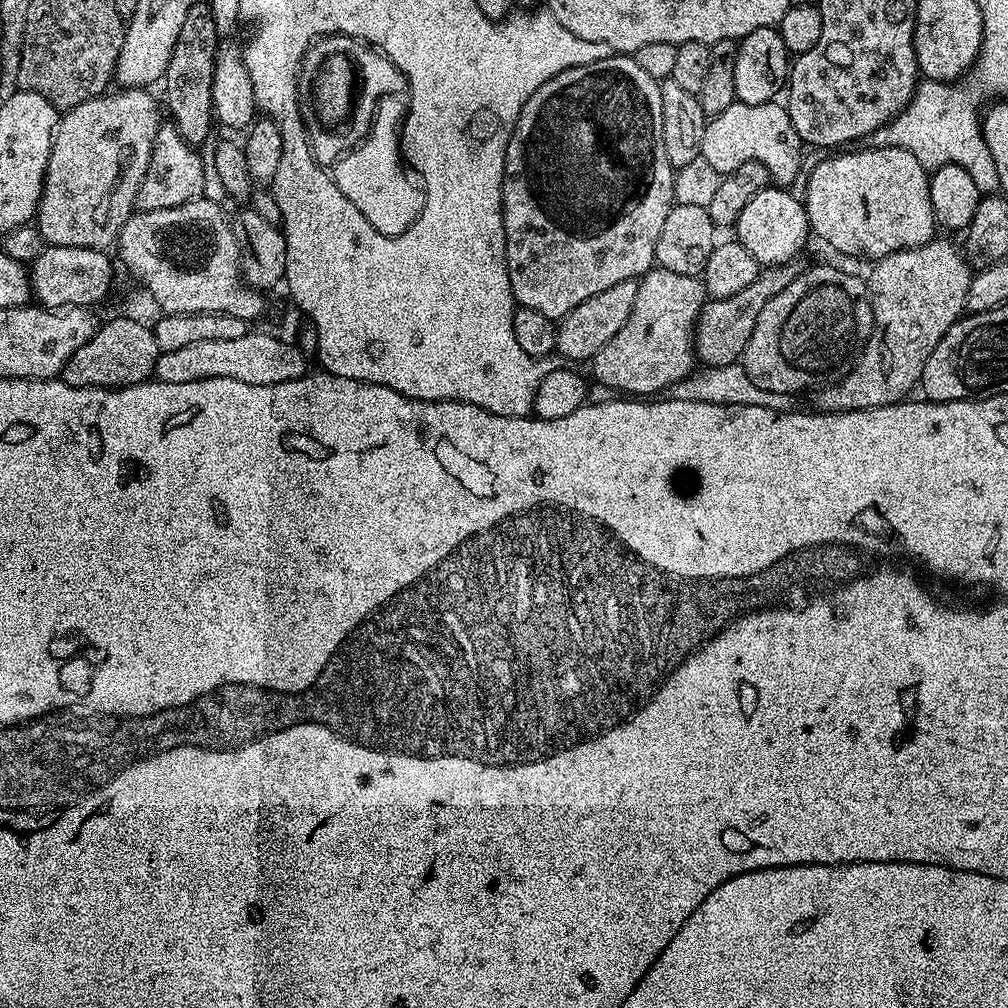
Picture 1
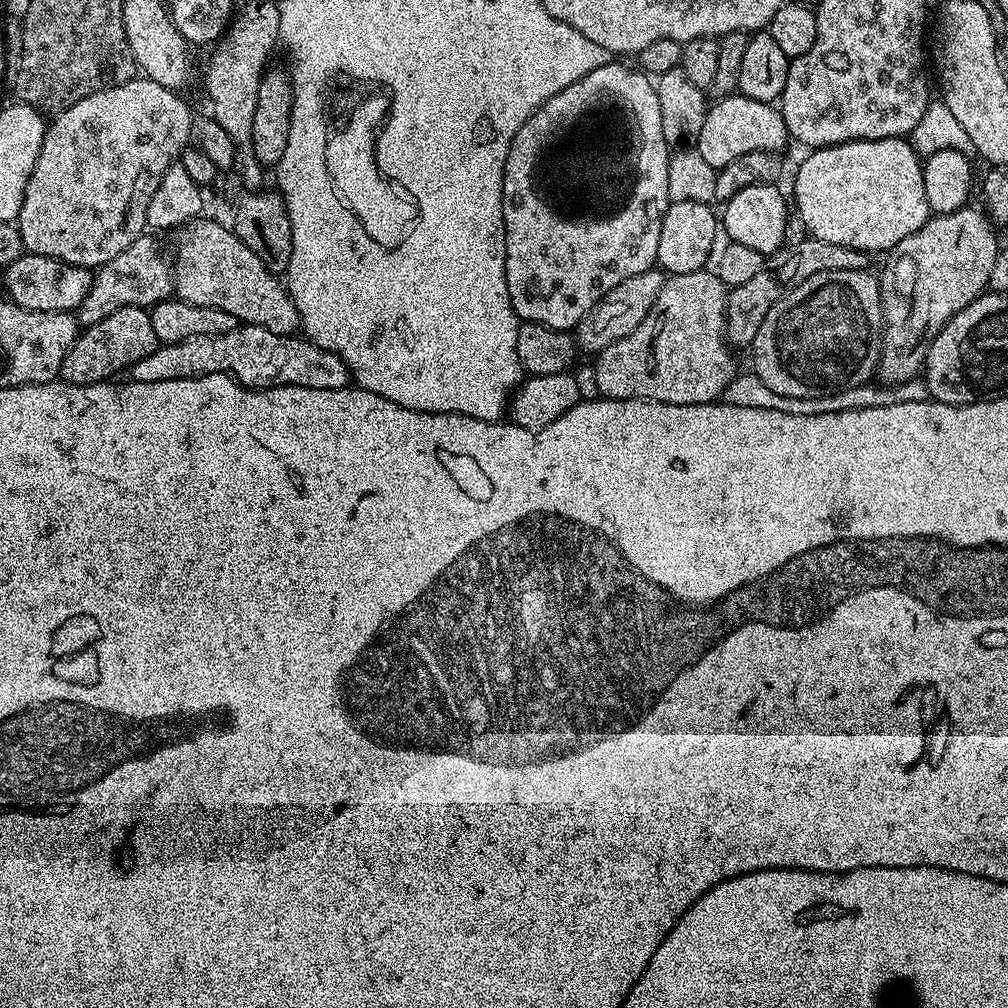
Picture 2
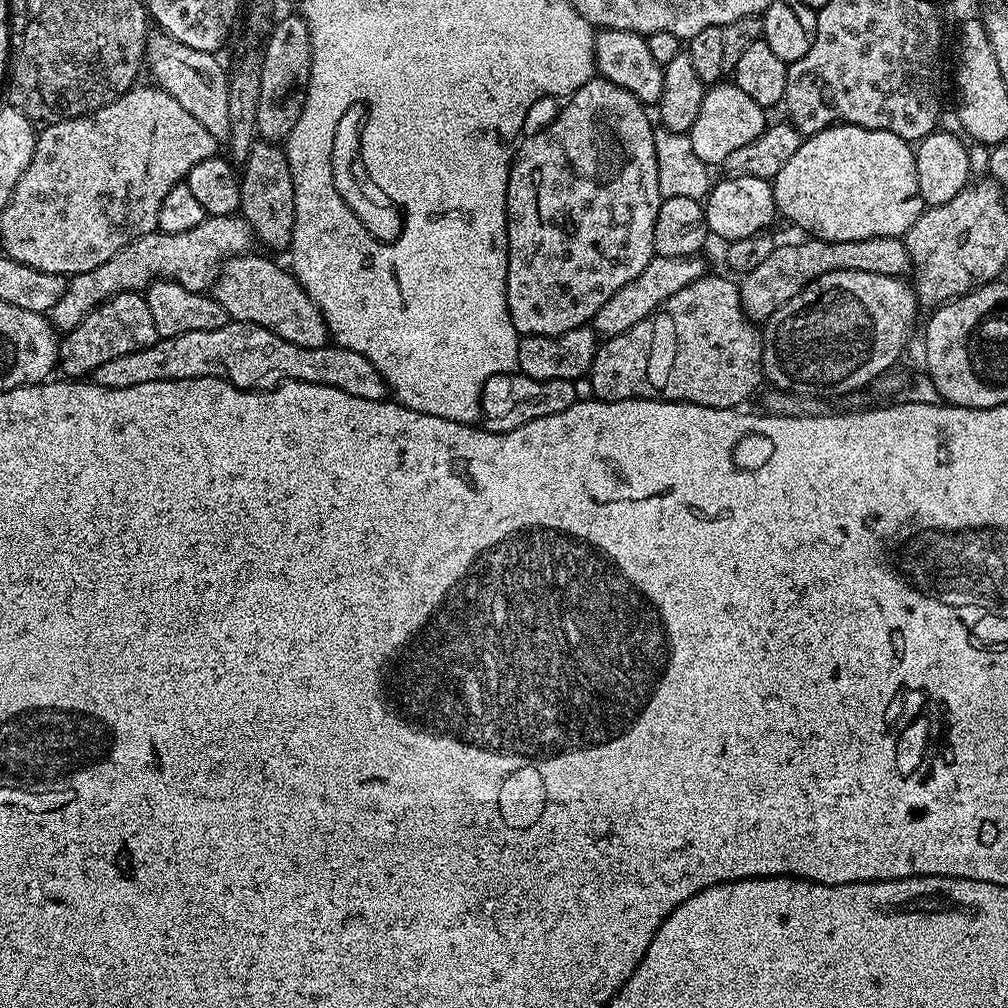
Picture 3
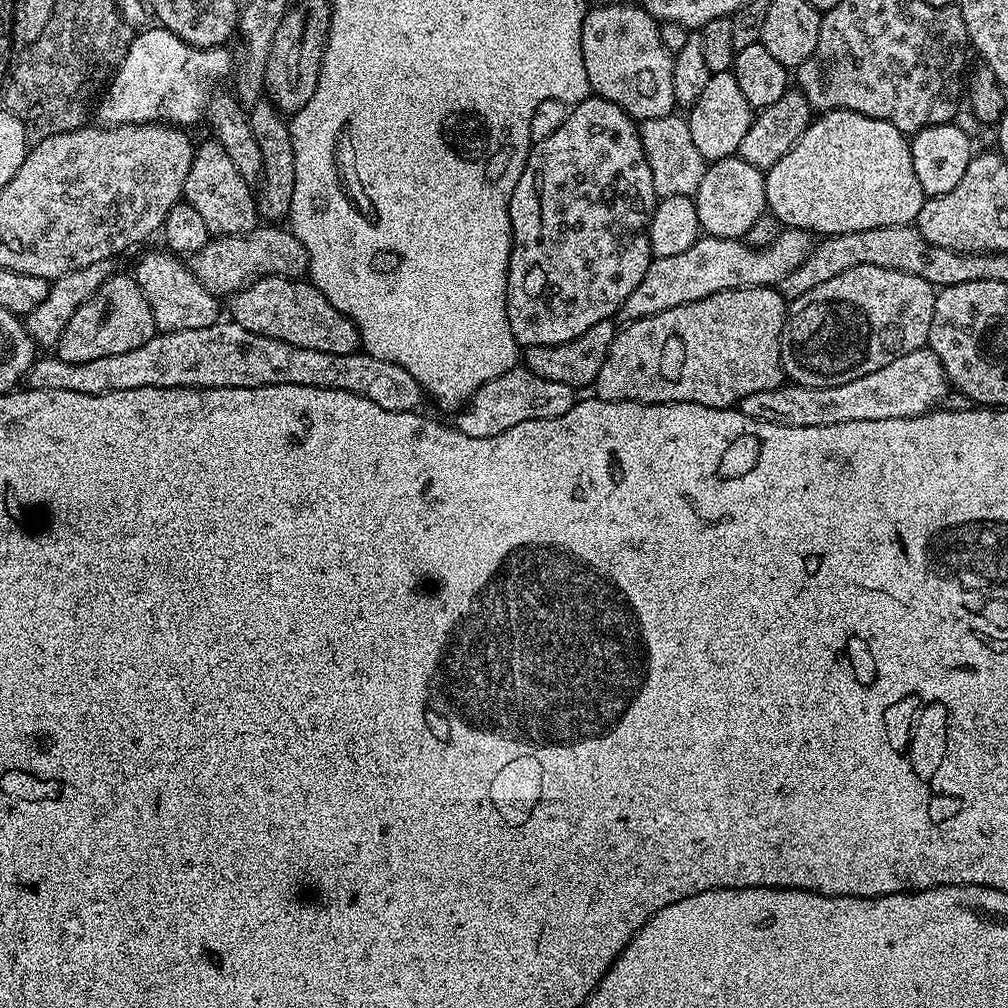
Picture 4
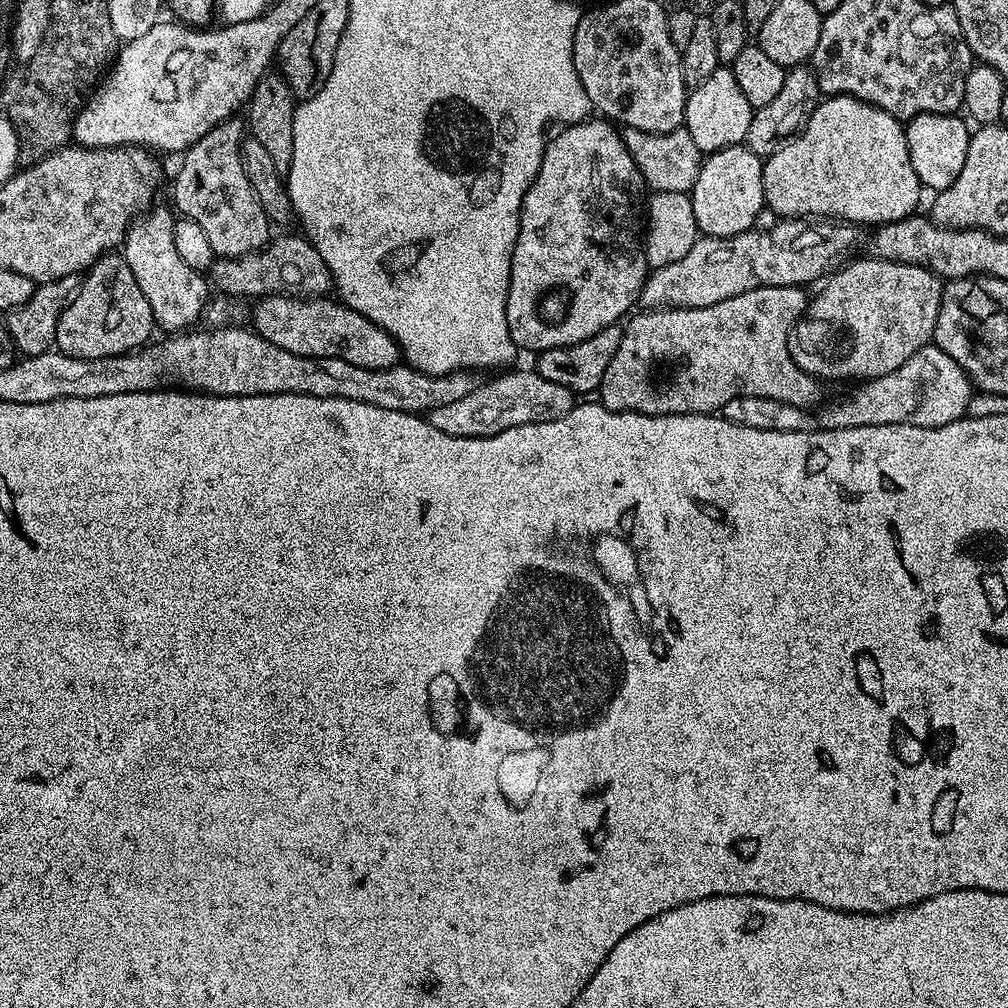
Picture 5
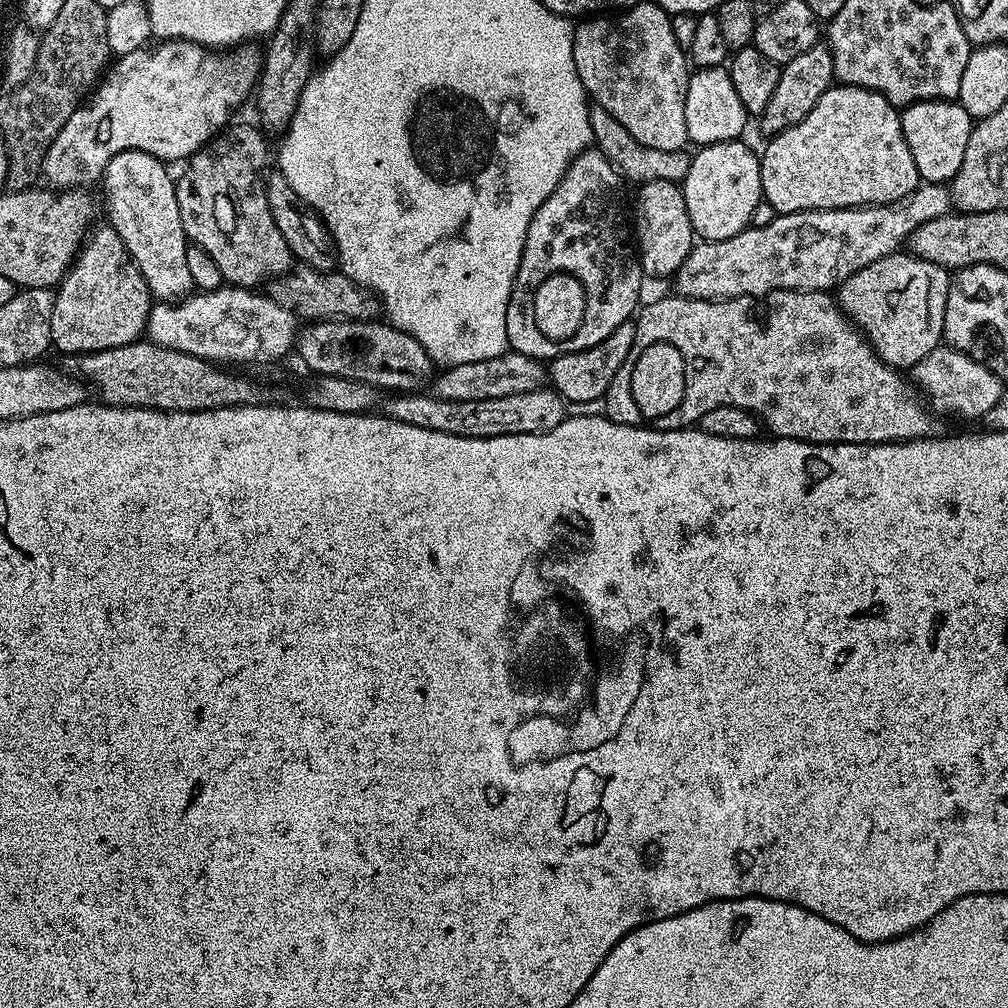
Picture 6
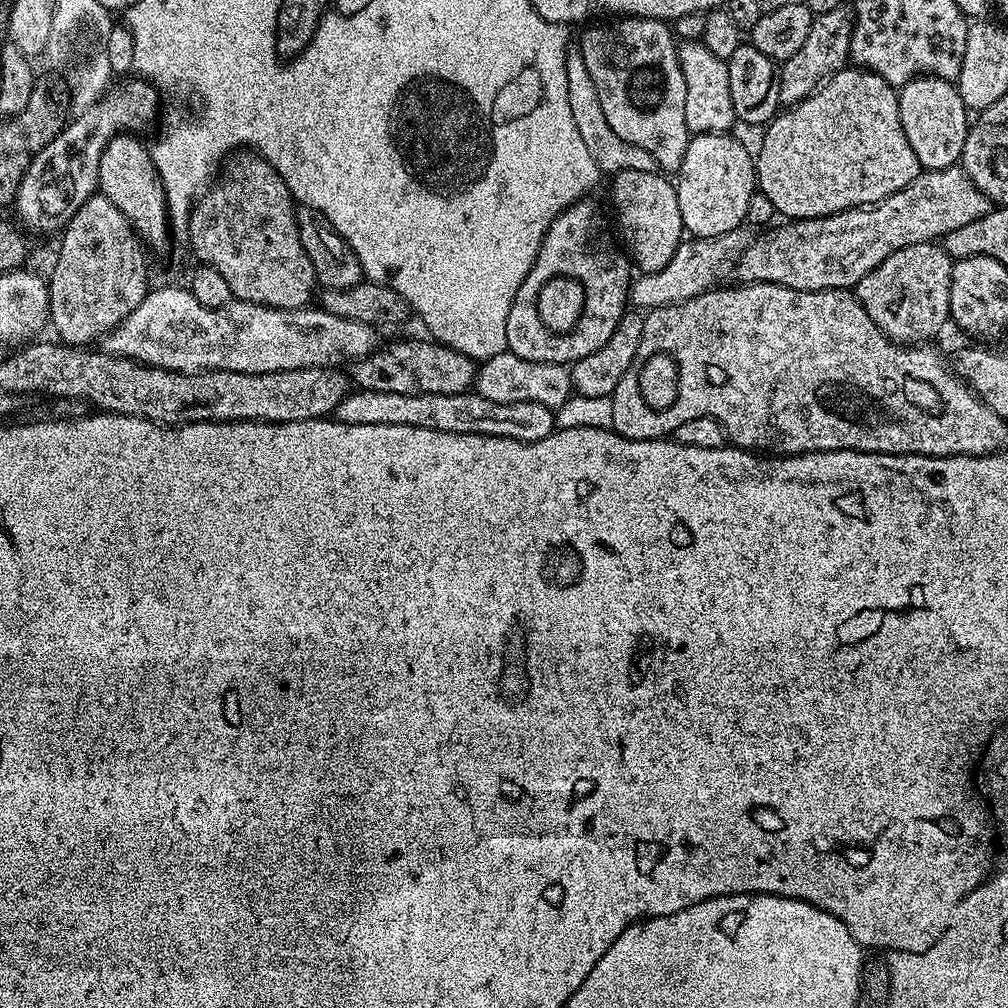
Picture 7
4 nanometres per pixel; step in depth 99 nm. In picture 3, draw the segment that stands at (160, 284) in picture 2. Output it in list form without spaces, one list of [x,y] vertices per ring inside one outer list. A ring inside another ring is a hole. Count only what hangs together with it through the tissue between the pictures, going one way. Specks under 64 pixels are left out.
[[[205,215],[204,220],[194,230],[182,230],[182,234],[166,234],[154,231],[122,246],[114,258],[94,266],[94,270],[80,272],[68,280],[66,290],[58,302],[54,302],[50,313],[52,327],[63,334],[74,330],[86,314],[90,314],[102,302],[123,292],[143,293],[156,280],[173,280],[186,290],[208,292],[220,277],[220,268],[231,256],[242,256],[254,244],[252,228],[243,216]]]

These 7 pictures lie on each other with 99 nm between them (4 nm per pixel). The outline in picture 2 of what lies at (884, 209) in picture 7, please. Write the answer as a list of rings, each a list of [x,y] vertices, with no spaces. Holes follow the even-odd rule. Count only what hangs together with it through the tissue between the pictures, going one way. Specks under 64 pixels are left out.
[[[653,266],[642,274],[634,274],[634,278],[626,278],[626,282],[618,282],[618,286],[610,290],[610,294],[603,296],[576,323],[574,335],[577,349],[581,353],[599,354],[602,350],[606,350],[606,346],[618,342],[618,338],[626,338],[626,334],[632,333],[640,325],[642,318],[650,314],[650,306],[654,306],[654,298],[658,298],[665,279],[665,273],[659,267]]]

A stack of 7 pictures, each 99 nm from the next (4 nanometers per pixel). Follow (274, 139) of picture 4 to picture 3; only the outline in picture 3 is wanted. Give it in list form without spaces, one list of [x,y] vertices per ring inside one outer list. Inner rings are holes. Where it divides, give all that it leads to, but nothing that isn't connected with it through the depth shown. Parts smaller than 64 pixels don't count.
[[[256,138],[248,161],[242,167],[240,181],[239,215],[252,228],[253,237],[268,248],[280,252],[291,249],[294,234],[294,178],[290,174],[290,162],[280,144]]]

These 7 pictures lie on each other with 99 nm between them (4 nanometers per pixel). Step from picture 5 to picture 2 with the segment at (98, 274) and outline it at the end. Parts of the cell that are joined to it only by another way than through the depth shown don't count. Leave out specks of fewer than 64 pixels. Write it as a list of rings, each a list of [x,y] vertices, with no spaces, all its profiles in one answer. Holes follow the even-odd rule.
[[[147,308],[114,310],[110,318],[102,318],[102,322],[83,329],[66,358],[62,358],[59,379],[66,384],[103,384],[116,378],[123,368],[125,371],[134,362],[142,362],[146,354],[154,354],[158,341],[148,314]]]

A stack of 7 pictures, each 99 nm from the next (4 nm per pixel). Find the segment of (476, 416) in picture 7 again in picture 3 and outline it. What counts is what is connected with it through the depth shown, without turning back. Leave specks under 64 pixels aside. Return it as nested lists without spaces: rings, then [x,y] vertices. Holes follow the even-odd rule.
[[[519,371],[503,372],[486,382],[480,395],[480,414],[483,427],[490,432],[509,432],[526,422],[546,418],[550,414],[562,414],[576,403],[577,385],[571,380],[539,380],[520,375]]]

